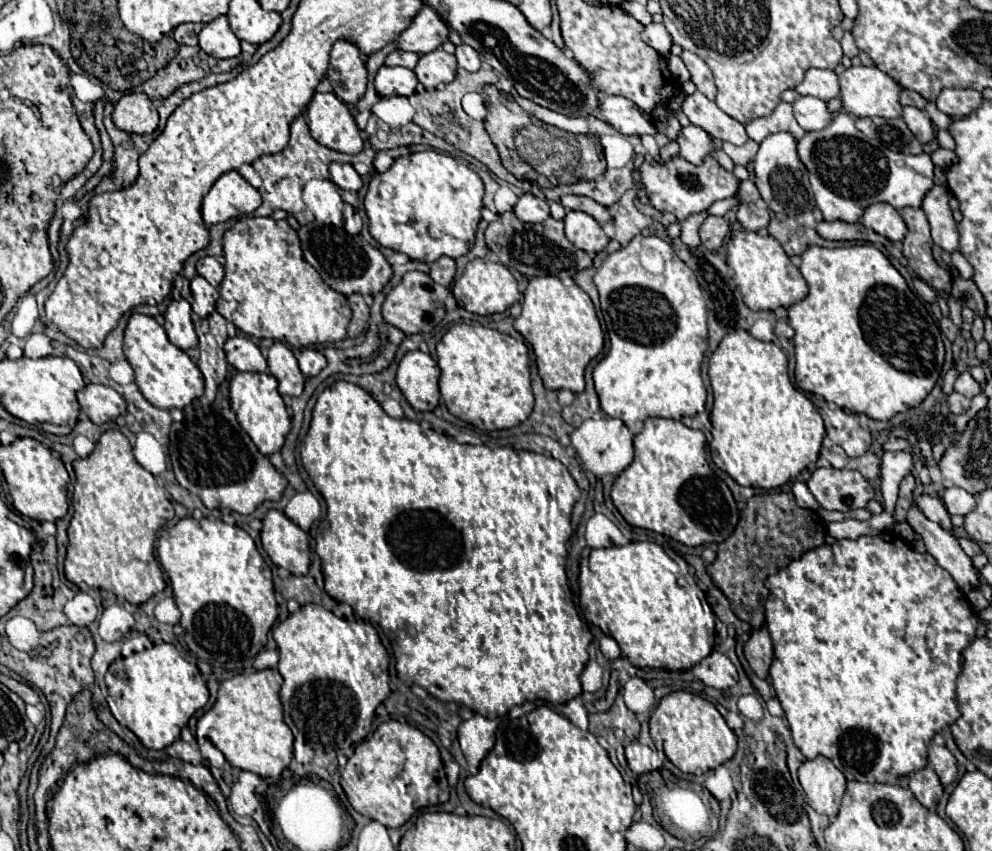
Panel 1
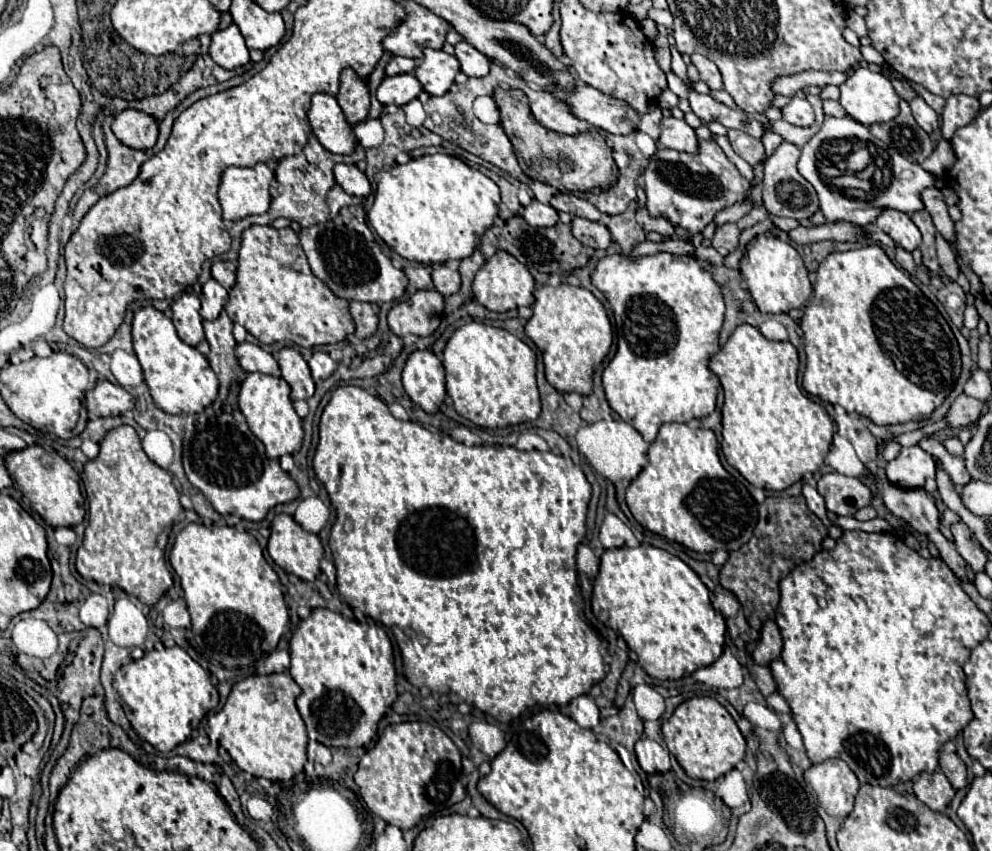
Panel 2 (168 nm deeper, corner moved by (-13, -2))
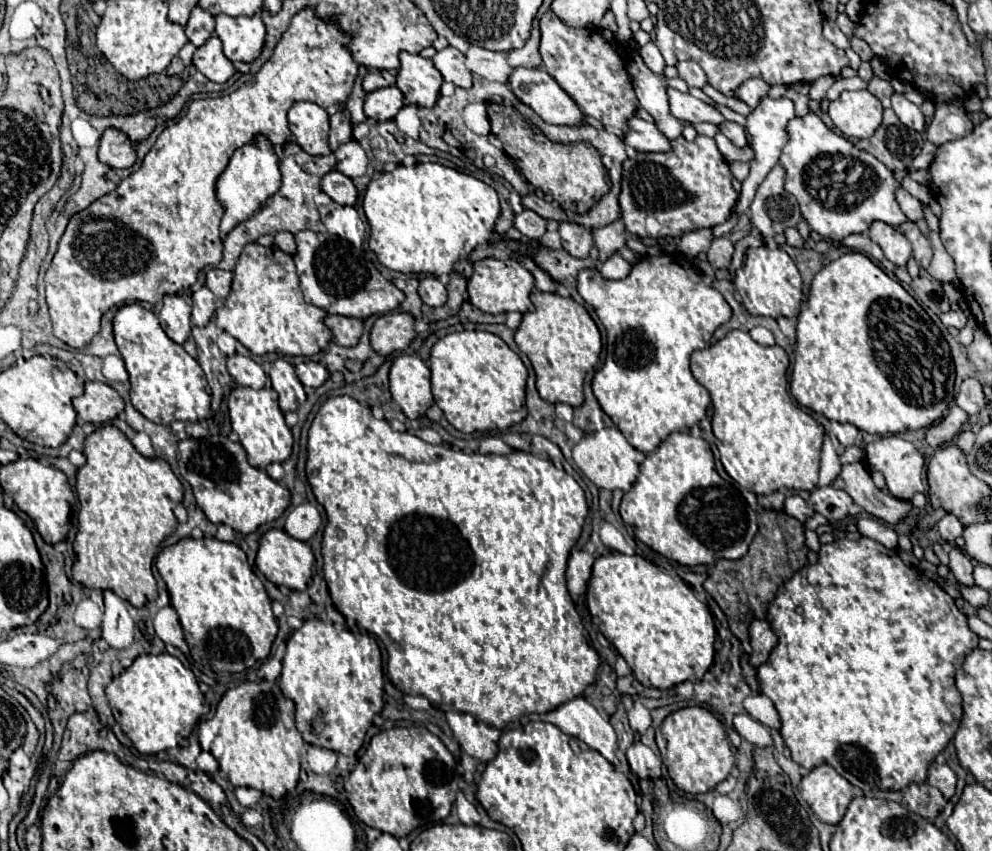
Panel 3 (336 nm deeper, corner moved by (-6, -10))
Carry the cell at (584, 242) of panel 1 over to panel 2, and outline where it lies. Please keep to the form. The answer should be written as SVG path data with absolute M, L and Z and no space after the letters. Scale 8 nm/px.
M573 218L571 222L571 230L573 230L573 236L583 244L583 246L589 246L589 248L595 248L595 250L605 250L609 244L611 244L611 238L609 238L609 230L605 224L599 224L599 222L591 222L587 218Z

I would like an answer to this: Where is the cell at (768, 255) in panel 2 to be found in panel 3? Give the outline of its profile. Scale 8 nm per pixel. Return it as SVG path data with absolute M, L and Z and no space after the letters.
M768 246L760 248L748 248L746 250L746 262L742 264L740 272L734 276L734 286L736 292L742 296L742 304L752 316L798 316L800 314L800 304L802 304L802 278L792 262L792 258L780 250L774 248L770 250Z

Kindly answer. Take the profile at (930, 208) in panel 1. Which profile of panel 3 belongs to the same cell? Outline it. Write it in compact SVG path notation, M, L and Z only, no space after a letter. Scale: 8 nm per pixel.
M900 188L900 190L896 192L896 198L898 198L898 204L900 204L902 212L908 216L908 220L916 222L916 220L924 218L922 204L920 204L920 202L918 202L914 196L910 196L910 194L908 194L904 188Z

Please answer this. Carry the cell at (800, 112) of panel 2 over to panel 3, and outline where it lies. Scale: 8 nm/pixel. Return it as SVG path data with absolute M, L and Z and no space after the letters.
M762 98L760 104L754 108L754 112L748 116L746 130L752 136L752 150L754 150L756 158L750 162L750 176L742 182L742 192L740 192L740 198L738 198L738 204L736 204L736 212L738 214L748 212L750 202L752 202L752 198L756 194L756 188L760 186L760 182L764 180L764 176L770 172L770 168L778 162L780 150L786 144L786 126L788 126L788 122L794 116L796 116L794 114L794 106L792 106L792 102L788 98L778 98L778 100Z

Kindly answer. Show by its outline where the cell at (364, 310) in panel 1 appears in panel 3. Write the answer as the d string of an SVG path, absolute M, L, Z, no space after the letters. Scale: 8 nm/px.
M328 316L326 326L334 334L334 342L338 346L356 346L358 338L362 336L364 324L358 318L348 318L348 316Z

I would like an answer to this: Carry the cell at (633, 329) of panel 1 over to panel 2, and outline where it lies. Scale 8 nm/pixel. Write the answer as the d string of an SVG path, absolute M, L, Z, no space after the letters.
M657 252L653 256L645 256L645 258L639 258L633 262L627 256L615 254L615 256L605 256L597 262L595 270L591 272L591 284L603 292L603 296L607 298L607 302L611 304L613 314L615 314L613 318L615 318L615 332L617 332L617 354L609 362L609 366L603 370L603 388L605 388L605 396L607 396L609 406L621 416L621 420L631 424L647 442L653 442L657 436L657 430L667 422L689 422L693 418L709 416L715 410L719 380L709 370L707 364L709 364L709 358L719 350L719 330L721 330L723 314L725 314L725 300L721 294L721 286L713 280L711 272L703 270L693 256L677 256L677 254L669 254L669 252Z

